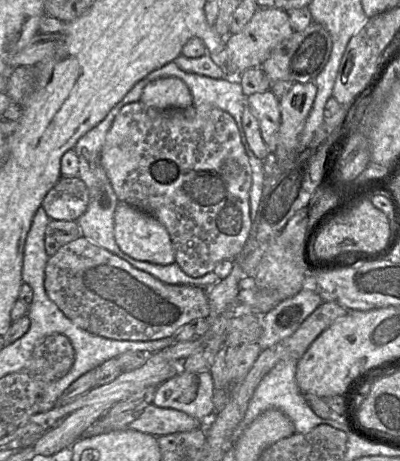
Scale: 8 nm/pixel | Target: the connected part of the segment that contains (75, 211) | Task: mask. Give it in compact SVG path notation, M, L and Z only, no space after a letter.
M62 176L48 192L43 208L53 220L77 221L87 210L89 192L85 183L78 177Z

